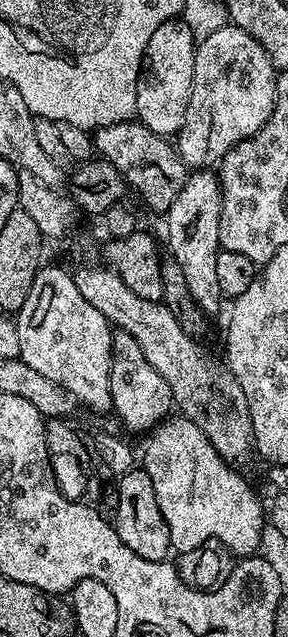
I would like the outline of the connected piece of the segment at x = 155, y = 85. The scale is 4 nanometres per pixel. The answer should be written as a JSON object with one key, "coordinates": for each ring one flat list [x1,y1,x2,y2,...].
{"coordinates":[[183,19,162,23,149,38,144,57,144,69,135,85,136,116,139,122,159,136,177,135,186,117,191,100,192,75,195,73,197,39]]}

